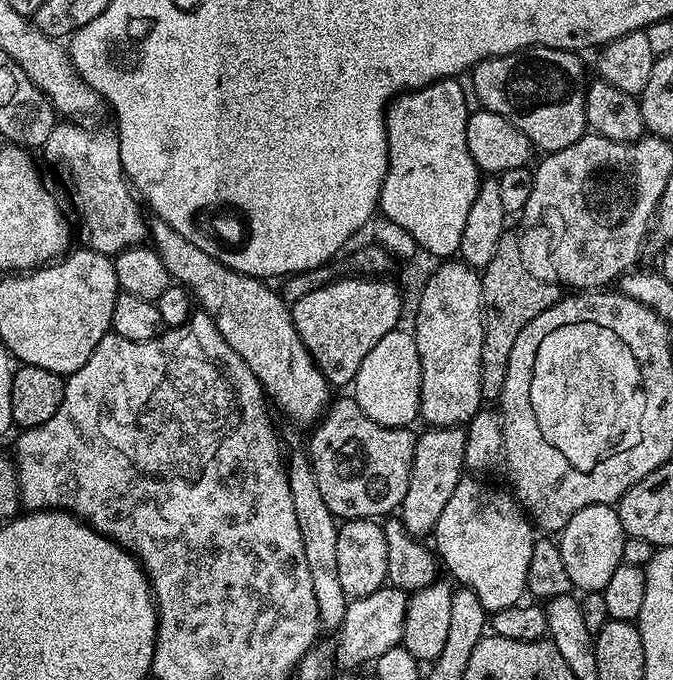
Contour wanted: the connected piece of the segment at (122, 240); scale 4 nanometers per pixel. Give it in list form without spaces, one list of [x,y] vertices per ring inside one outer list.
[[[58,122],[54,126],[54,130],[50,130],[50,134],[46,137],[46,139],[42,142],[42,153],[44,152],[44,156],[49,160],[52,164],[57,164],[60,167],[60,178],[61,180],[68,185],[68,190],[70,192],[70,198],[72,200],[73,206],[76,208],[76,212],[78,214],[78,220],[80,222],[80,228],[78,224],[78,232],[82,234],[82,241],[85,244],[85,247],[91,249],[94,252],[102,253],[104,256],[112,258],[115,257],[116,254],[120,252],[124,252],[129,246],[134,246],[139,243],[139,236],[147,235],[148,226],[145,220],[142,218],[142,212],[136,202],[137,197],[135,193],[132,191],[131,185],[127,180],[127,177],[124,175],[124,168],[120,164],[120,142],[119,139],[115,135],[112,136],[95,136],[92,132],[87,132],[84,128],[79,128],[79,123],[76,122]]]

